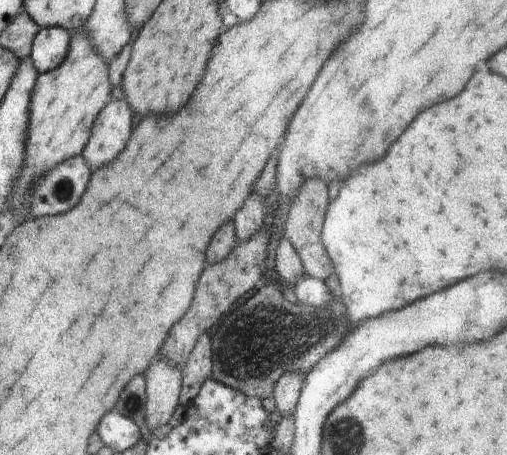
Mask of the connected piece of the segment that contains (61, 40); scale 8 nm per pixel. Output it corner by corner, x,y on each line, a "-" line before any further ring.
44,27
34,38
29,58
39,74
58,68
68,54
71,36
62,27

